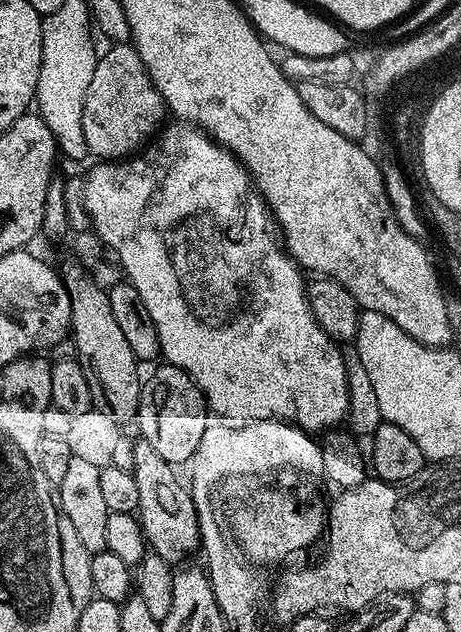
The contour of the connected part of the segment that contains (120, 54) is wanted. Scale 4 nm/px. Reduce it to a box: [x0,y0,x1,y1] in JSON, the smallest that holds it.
[82,43,166,161]

